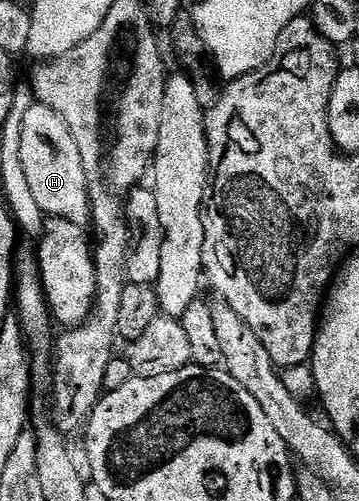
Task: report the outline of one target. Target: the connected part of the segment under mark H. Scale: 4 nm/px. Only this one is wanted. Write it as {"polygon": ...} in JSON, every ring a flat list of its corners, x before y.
{"polygon":[[37,101,26,111,23,120,22,163,29,188,45,216,67,219,84,228,91,224,92,203,77,140,60,113]]}

